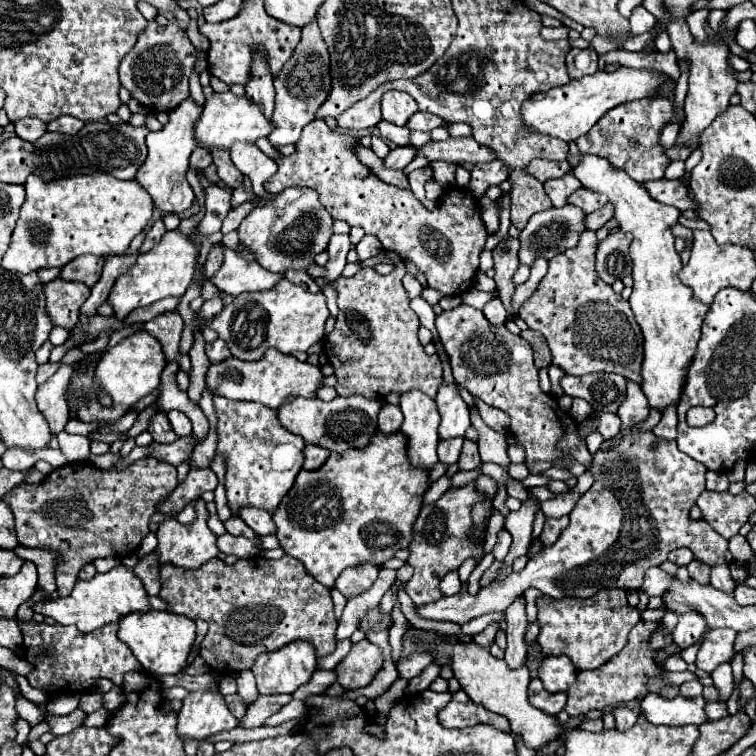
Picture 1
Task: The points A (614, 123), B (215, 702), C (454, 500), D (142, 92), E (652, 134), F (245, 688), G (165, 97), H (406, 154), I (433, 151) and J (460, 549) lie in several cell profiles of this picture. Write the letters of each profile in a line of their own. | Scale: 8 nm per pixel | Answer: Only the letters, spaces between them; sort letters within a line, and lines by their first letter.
A E
B
C J
D G
F
H
I

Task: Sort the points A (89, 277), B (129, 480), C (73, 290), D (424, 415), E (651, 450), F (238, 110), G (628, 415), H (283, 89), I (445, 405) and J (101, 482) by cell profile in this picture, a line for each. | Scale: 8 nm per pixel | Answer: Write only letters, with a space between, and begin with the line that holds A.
A
B J
C
D
E G
F
H
I

